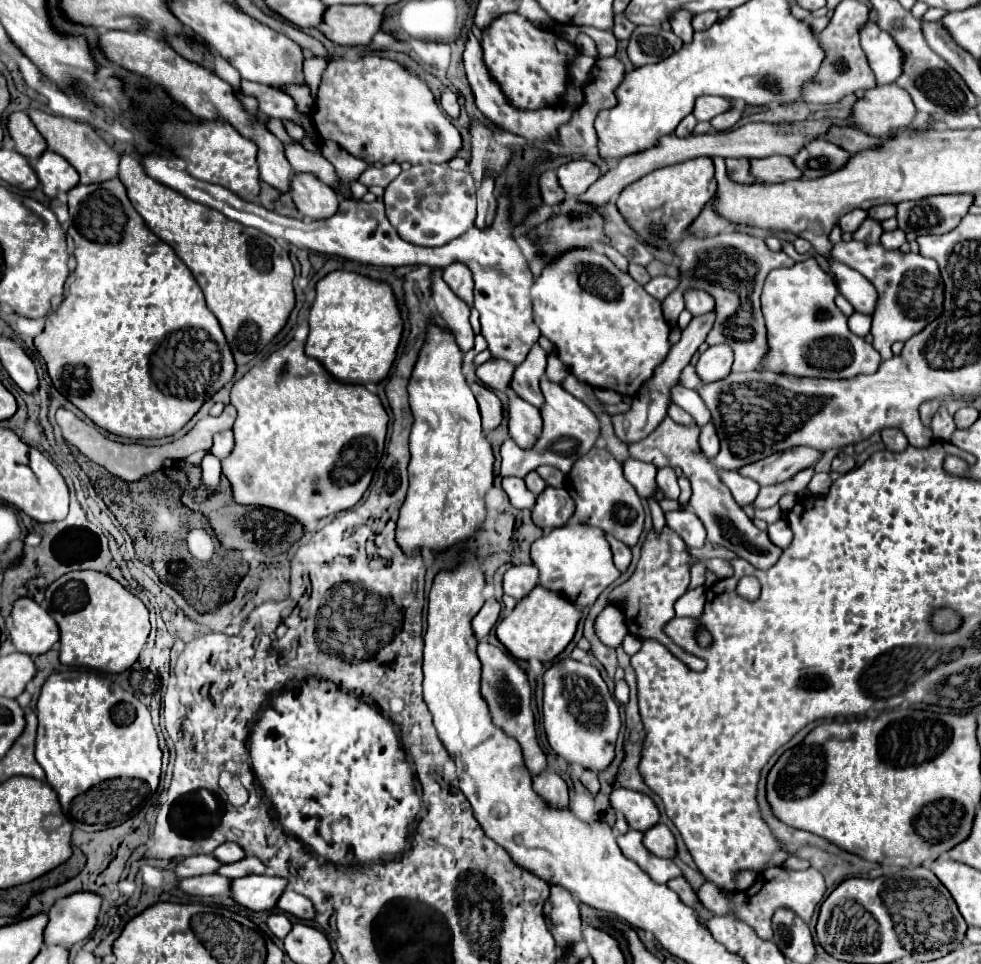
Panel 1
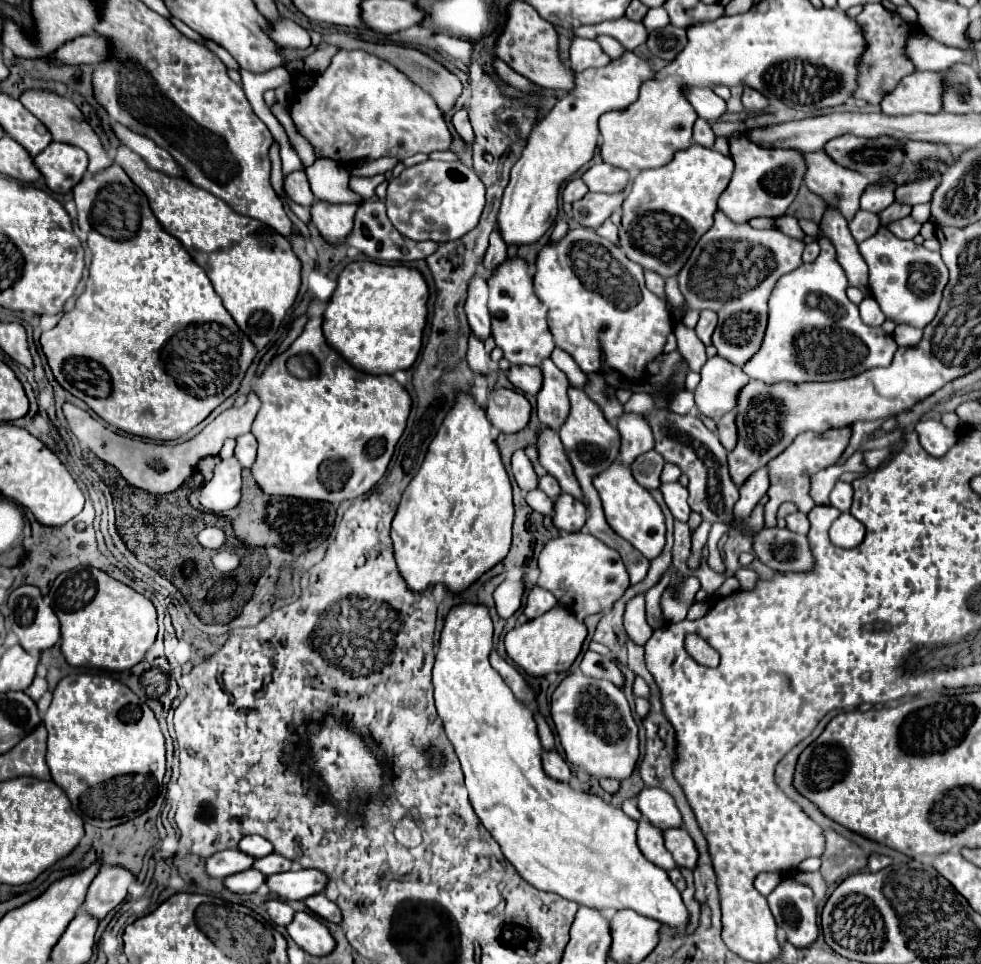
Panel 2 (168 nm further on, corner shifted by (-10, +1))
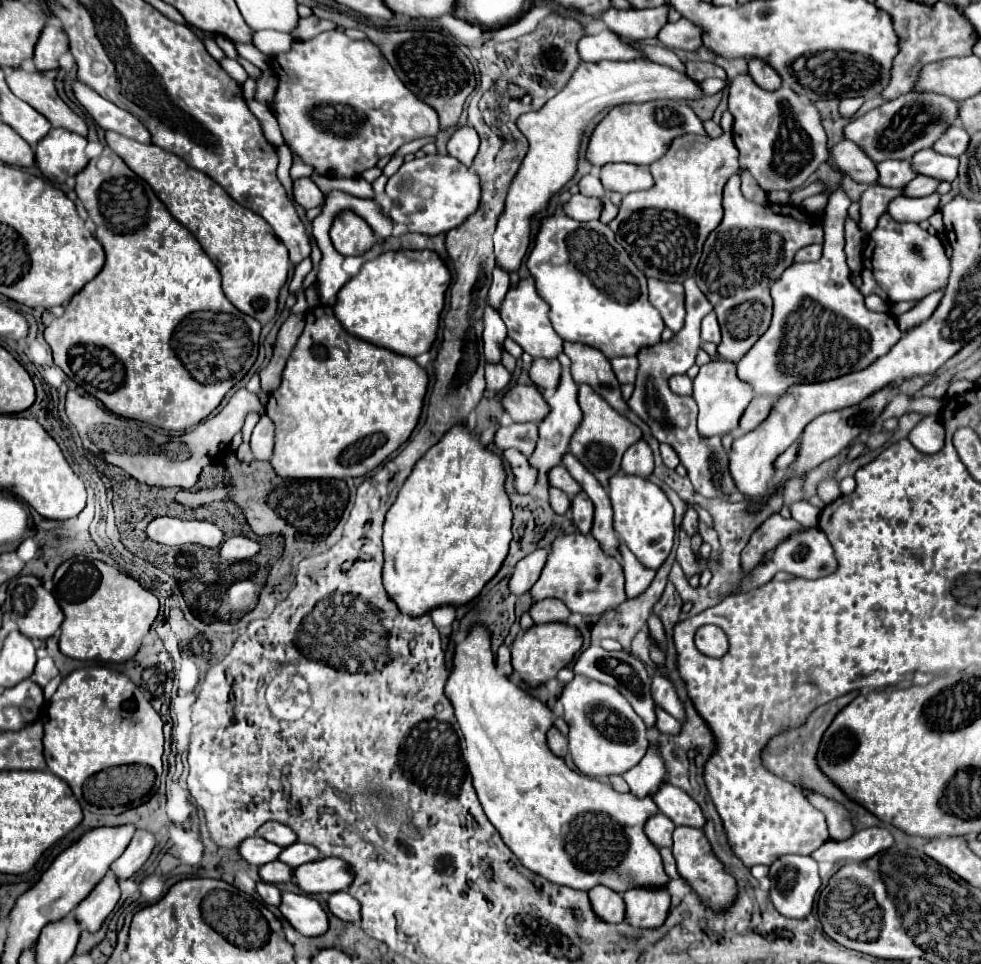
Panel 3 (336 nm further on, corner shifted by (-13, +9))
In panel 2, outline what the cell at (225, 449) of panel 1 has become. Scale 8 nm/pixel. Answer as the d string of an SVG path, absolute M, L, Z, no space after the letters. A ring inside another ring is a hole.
M246 433L246 435L240 435L236 437L236 447L234 447L234 457L240 461L242 467L250 467L256 459L256 439L252 433Z

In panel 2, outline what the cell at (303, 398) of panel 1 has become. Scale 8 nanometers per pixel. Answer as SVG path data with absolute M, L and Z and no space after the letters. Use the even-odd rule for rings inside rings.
M310 317L304 335L266 365L256 381L254 393L262 403L252 423L252 435L258 441L258 455L250 471L256 483L268 495L326 503L342 503L346 499L362 497L380 481L398 439L406 429L412 405L406 389L390 375L374 377L358 373L334 349L330 349L322 335L320 317Z

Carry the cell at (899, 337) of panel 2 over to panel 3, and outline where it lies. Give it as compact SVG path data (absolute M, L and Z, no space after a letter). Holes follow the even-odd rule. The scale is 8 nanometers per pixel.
M937 289L937 291L929 293L925 299L921 299L915 309L899 315L897 317L897 325L901 327L901 331L905 331L905 329L909 329L909 327L913 327L913 325L929 319L929 315L937 309L937 305L939 305L941 299L943 299L943 289Z

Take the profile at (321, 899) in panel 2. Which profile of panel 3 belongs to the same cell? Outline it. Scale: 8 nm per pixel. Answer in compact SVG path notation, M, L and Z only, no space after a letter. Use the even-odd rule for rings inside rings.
M339 891L333 893L329 897L329 909L335 917L343 919L343 921L361 921L361 905L359 901L347 893L347 891Z

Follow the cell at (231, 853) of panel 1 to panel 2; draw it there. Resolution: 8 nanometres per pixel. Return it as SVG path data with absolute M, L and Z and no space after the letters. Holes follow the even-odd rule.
M248 835L248 837L244 837L244 839L238 843L238 849L240 849L242 853L254 857L254 859L260 859L260 857L272 853L270 843L268 843L266 839L262 839L260 835Z

